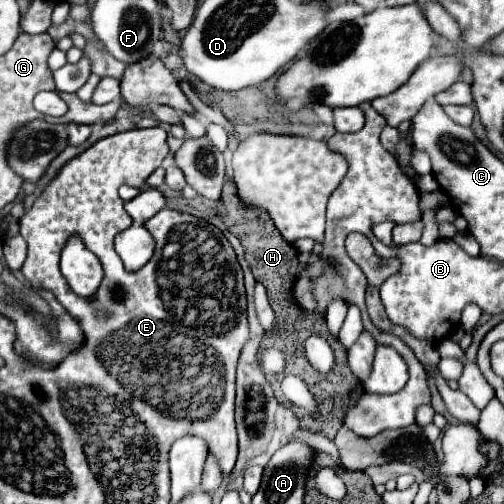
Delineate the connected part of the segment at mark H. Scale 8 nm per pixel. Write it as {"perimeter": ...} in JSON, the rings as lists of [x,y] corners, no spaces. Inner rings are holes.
{"perimeter":[[[225,182],[225,188],[223,188],[223,208],[221,208],[221,216],[227,224],[227,228],[241,240],[243,248],[245,248],[245,258],[253,270],[253,276],[257,282],[261,282],[265,288],[267,288],[267,294],[269,294],[269,302],[273,306],[273,312],[275,312],[275,328],[271,332],[265,334],[265,340],[261,344],[261,350],[263,348],[277,348],[283,352],[285,356],[285,370],[281,374],[271,374],[269,380],[275,384],[275,394],[277,394],[277,382],[285,376],[285,374],[293,374],[293,376],[301,376],[303,382],[309,386],[309,390],[315,394],[323,414],[319,414],[319,418],[311,418],[309,414],[305,414],[305,410],[301,408],[293,408],[293,412],[297,414],[297,418],[301,420],[301,426],[303,430],[311,430],[311,432],[321,432],[325,434],[329,440],[335,438],[337,430],[339,430],[339,424],[343,422],[343,410],[337,408],[333,404],[333,398],[329,398],[329,390],[339,390],[339,394],[343,396],[343,390],[349,390],[349,366],[347,366],[347,352],[345,348],[339,344],[339,340],[333,338],[333,352],[335,352],[335,368],[329,370],[329,374],[319,374],[311,364],[309,360],[305,358],[305,350],[303,350],[303,344],[305,340],[311,335],[318,335],[325,339],[328,339],[330,334],[327,328],[325,318],[323,316],[313,316],[305,310],[301,310],[295,300],[293,300],[293,282],[297,278],[297,274],[301,272],[301,262],[297,260],[297,250],[293,244],[289,244],[275,228],[275,224],[271,222],[271,218],[261,212],[261,210],[251,210],[251,208],[245,208],[235,192],[235,186],[231,182]]]}

